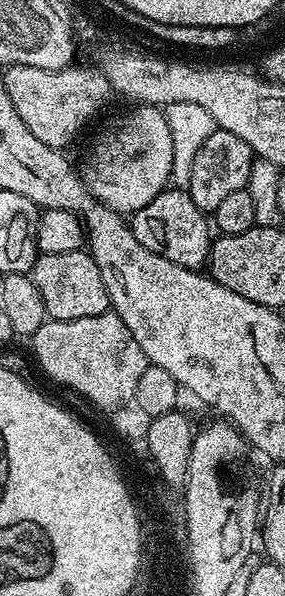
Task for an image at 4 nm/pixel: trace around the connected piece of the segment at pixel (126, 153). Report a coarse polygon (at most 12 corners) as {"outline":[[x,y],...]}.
{"outline":[[136,106],[97,134],[82,179],[137,212],[169,187],[170,122]]}

